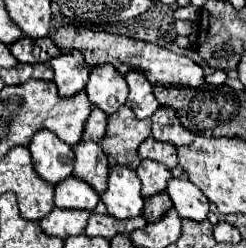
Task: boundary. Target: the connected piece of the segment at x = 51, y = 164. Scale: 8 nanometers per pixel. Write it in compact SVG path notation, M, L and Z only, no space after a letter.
M47 128L37 130L29 150L33 156L33 166L43 180L57 184L73 172L71 146L63 144L63 140L57 140L57 134L49 132Z

